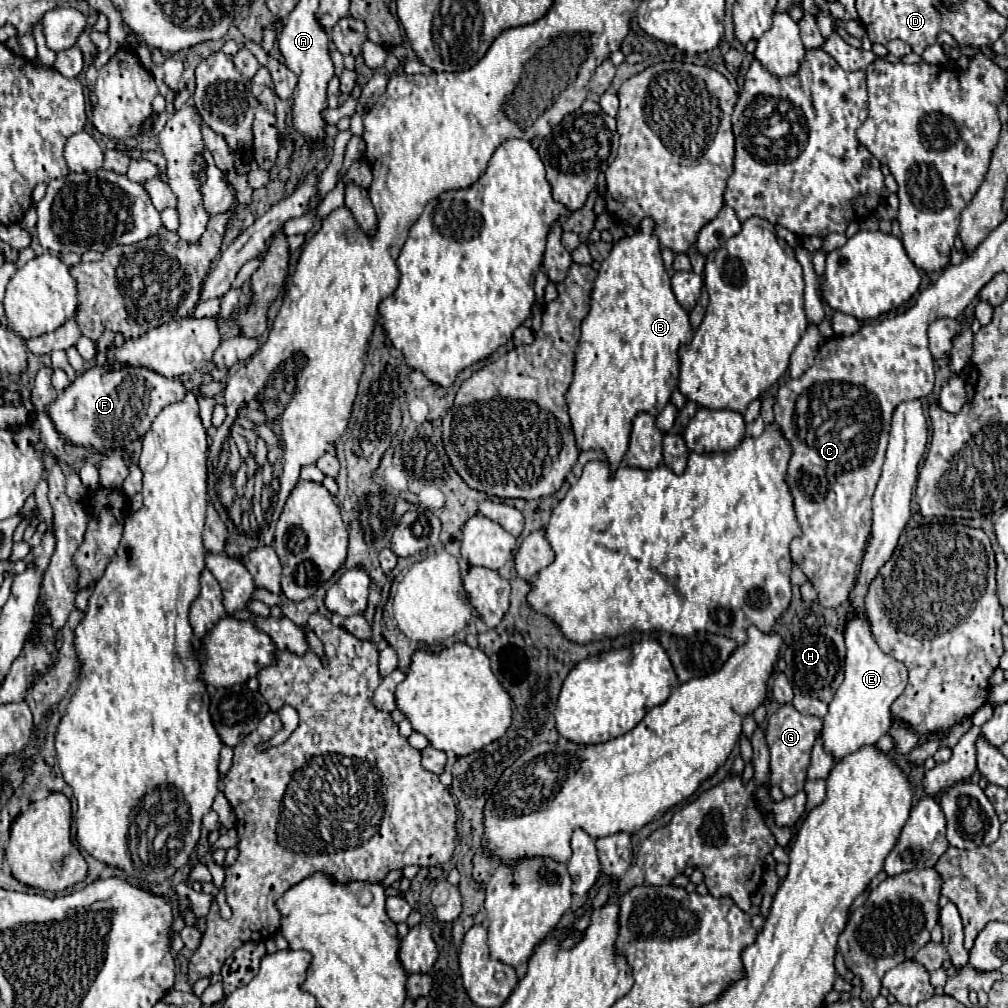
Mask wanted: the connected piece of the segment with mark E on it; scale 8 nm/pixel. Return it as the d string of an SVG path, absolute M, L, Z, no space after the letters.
M862 614L848 622L846 632L846 662L844 662L844 682L836 690L828 714L824 716L824 726L820 740L824 750L832 754L834 760L840 760L862 746L876 744L892 726L890 706L904 692L908 684L908 670L902 662L892 656L886 656L870 634L870 626Z

